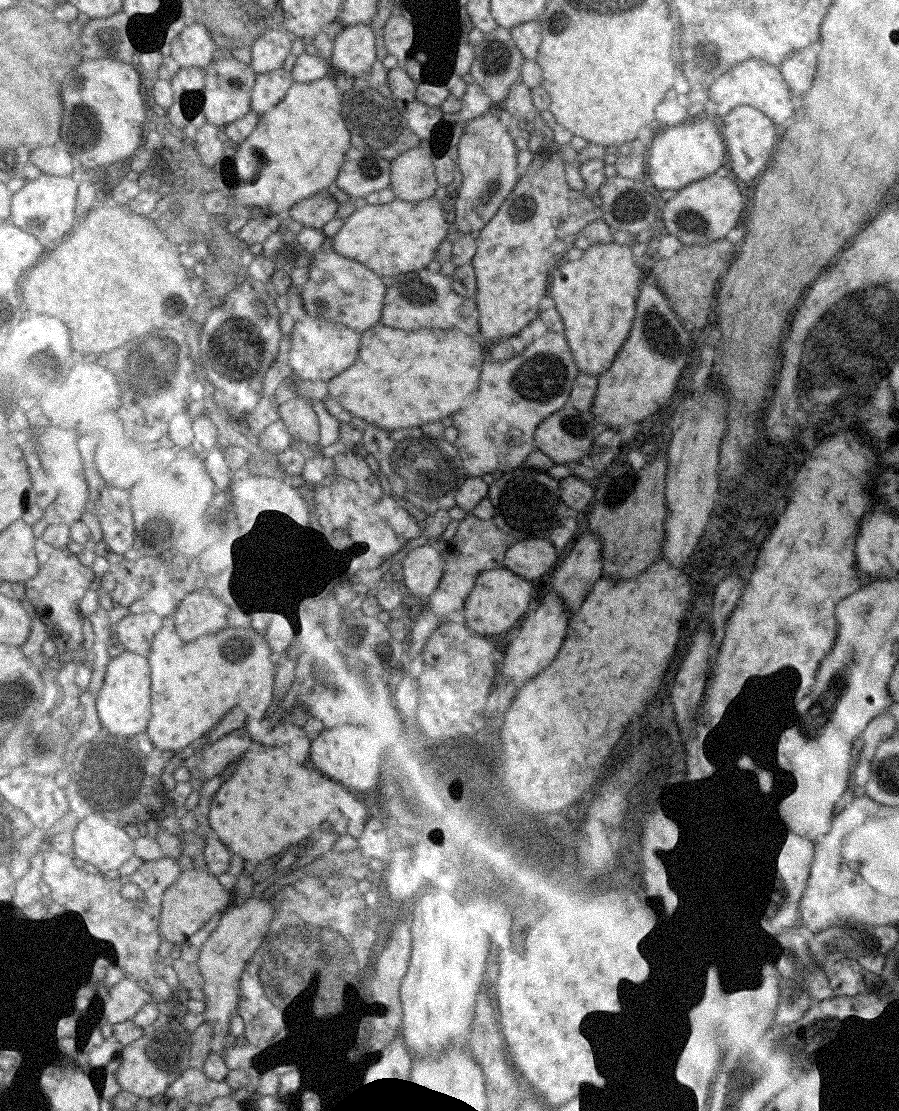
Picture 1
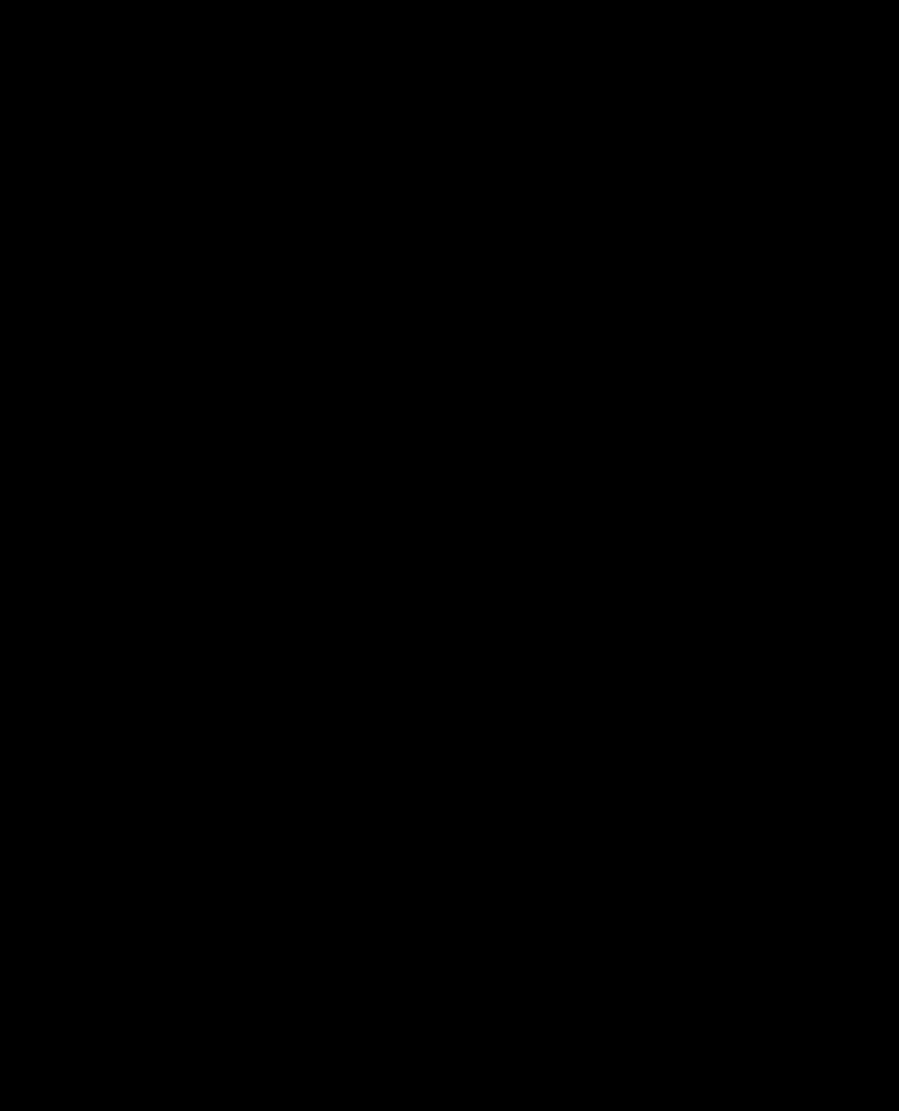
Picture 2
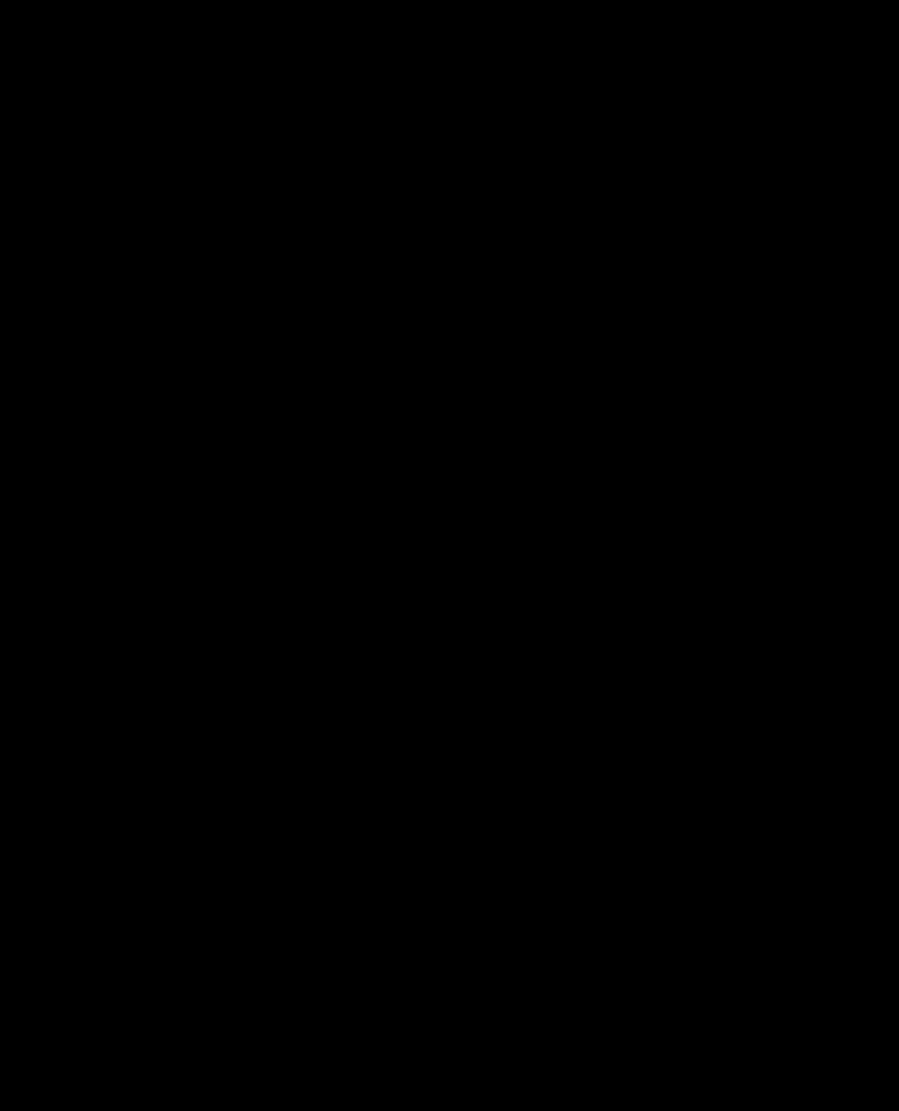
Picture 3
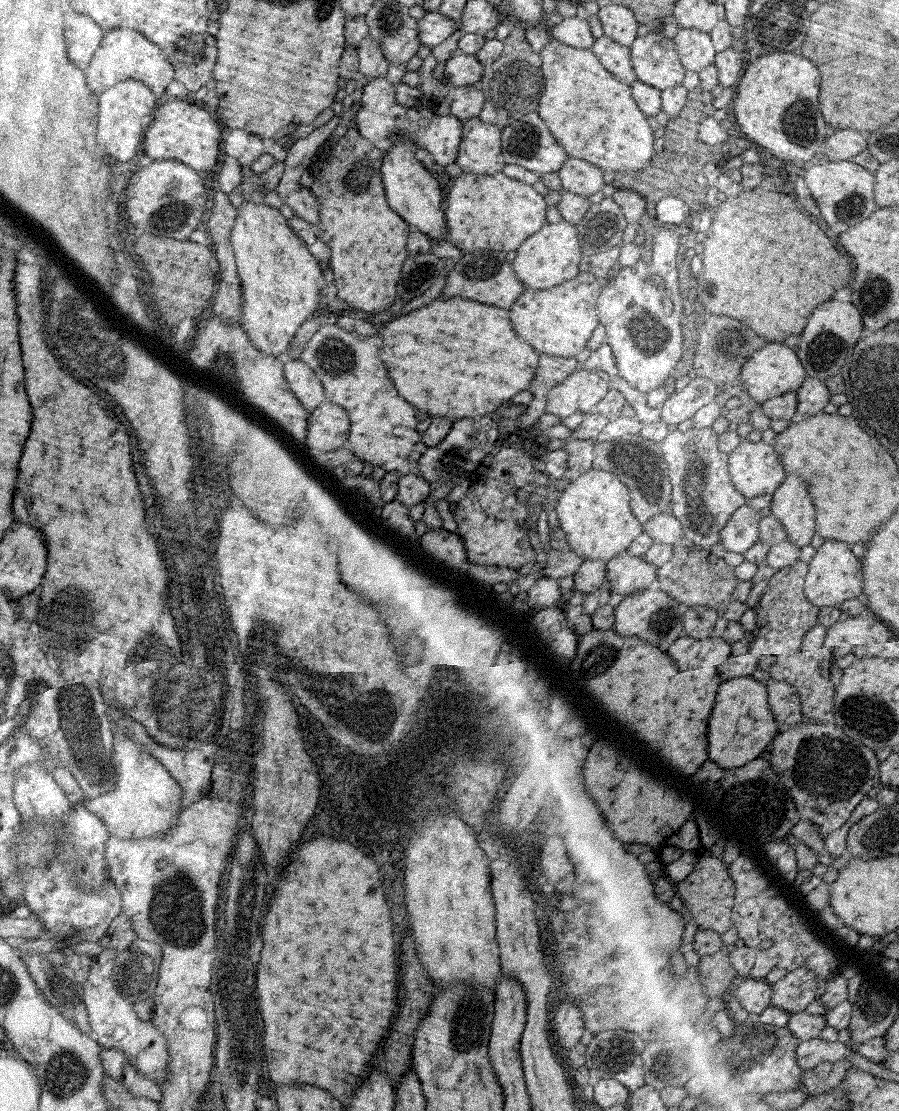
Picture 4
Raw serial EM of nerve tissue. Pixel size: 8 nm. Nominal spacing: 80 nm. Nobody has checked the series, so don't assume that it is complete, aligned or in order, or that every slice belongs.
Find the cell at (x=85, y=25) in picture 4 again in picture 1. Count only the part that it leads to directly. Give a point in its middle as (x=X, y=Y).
(x=796, y=70)

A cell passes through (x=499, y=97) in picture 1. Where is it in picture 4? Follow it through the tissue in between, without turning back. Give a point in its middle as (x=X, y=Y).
(x=388, y=22)

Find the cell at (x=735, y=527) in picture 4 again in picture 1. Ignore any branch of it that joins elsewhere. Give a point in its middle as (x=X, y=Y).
(x=112, y=511)

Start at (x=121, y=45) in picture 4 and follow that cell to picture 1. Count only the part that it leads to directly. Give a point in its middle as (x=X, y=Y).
(x=756, y=84)

